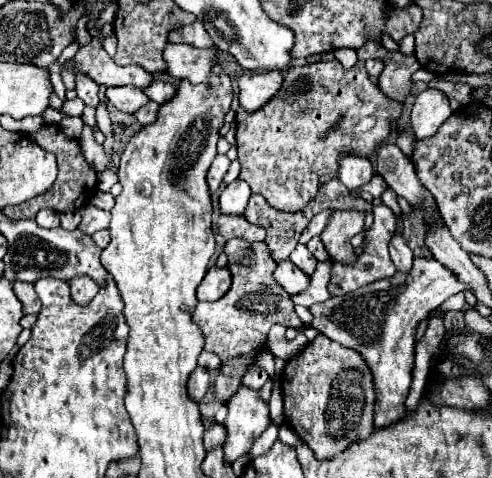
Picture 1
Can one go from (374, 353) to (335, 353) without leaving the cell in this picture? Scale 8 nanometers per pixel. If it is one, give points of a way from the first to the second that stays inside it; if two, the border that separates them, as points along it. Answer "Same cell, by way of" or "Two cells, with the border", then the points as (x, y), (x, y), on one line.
Two cells, with the border (321, 334), (327, 336), (329, 340), (333, 340), (333, 342), (338, 342), (345, 348), (352, 348), (360, 352), (371, 369), (374, 381)

